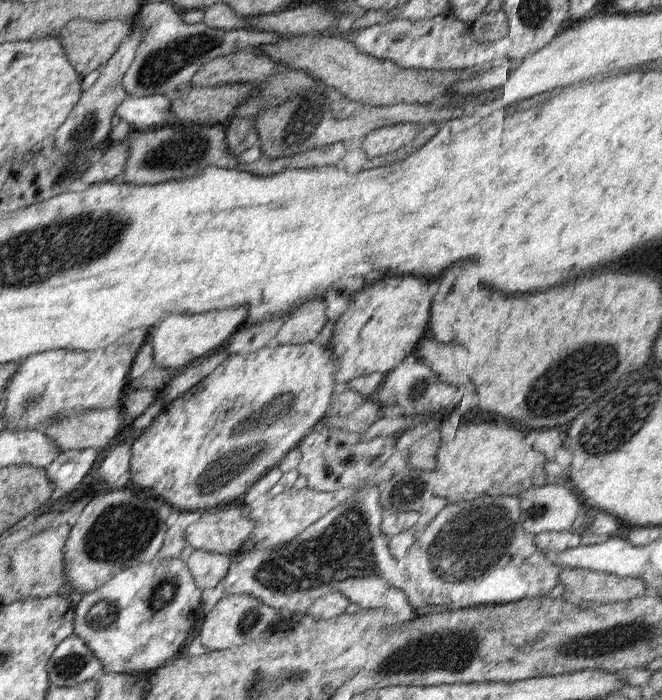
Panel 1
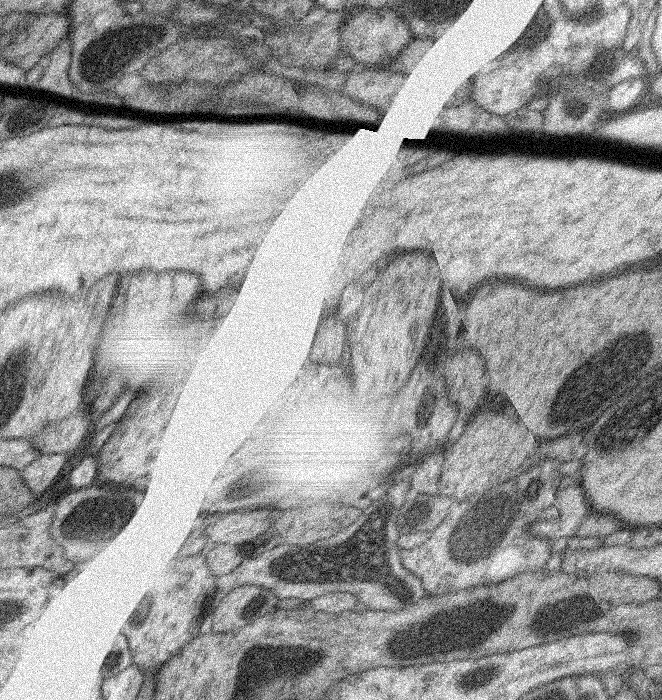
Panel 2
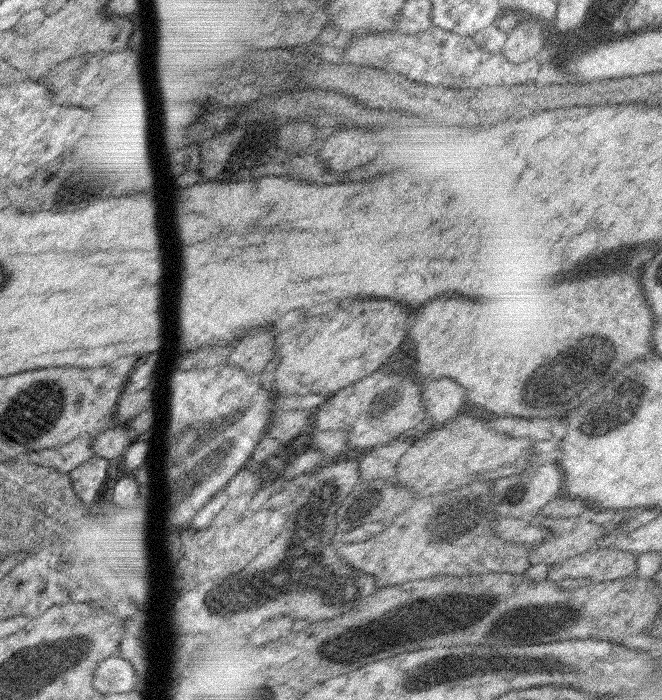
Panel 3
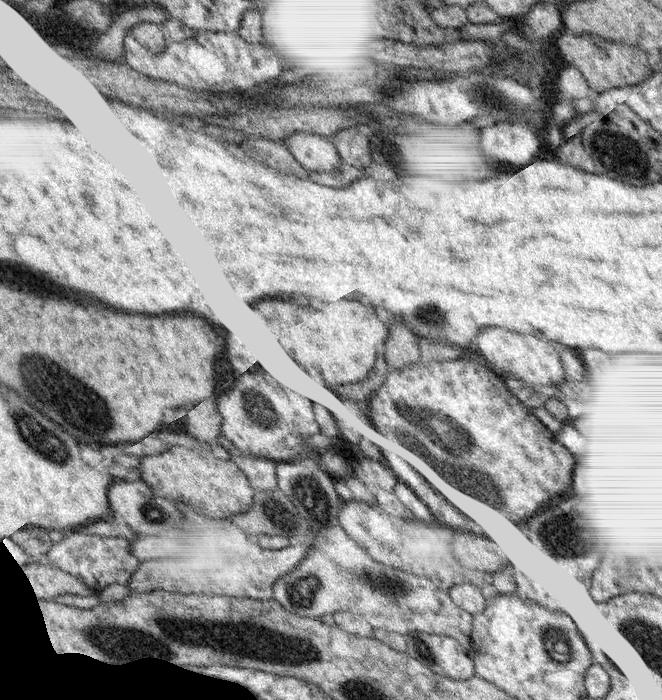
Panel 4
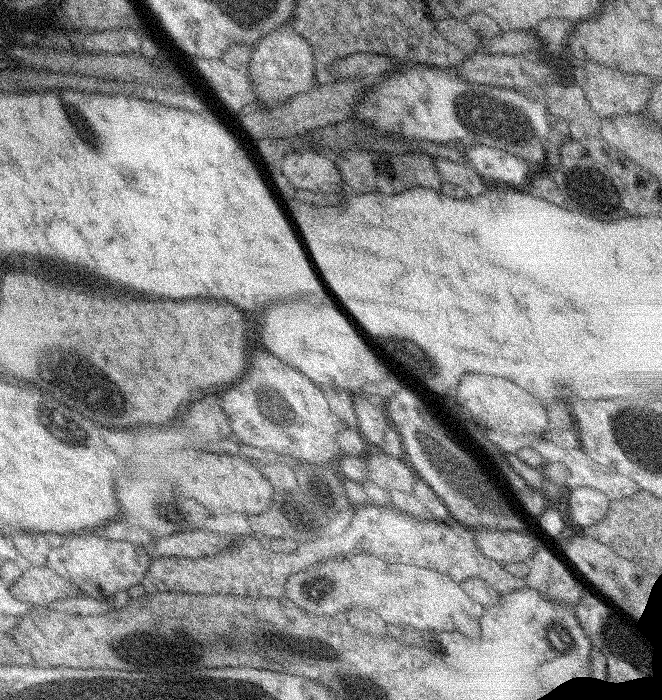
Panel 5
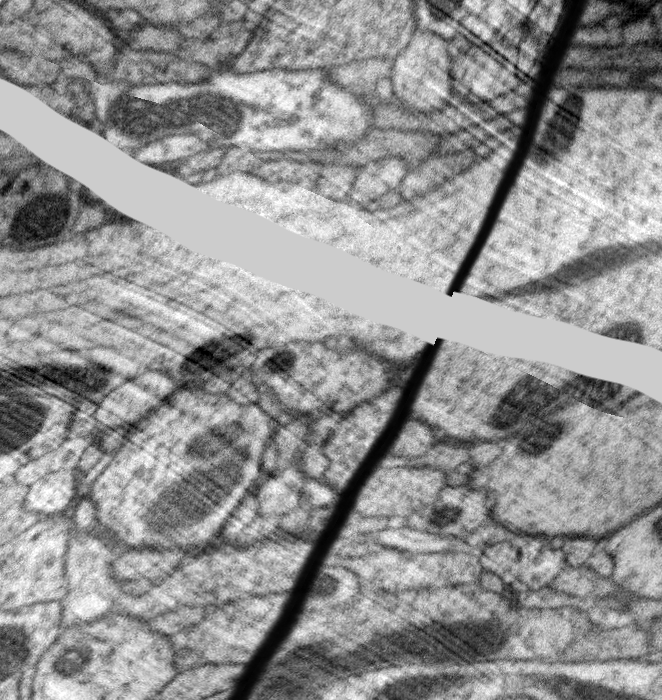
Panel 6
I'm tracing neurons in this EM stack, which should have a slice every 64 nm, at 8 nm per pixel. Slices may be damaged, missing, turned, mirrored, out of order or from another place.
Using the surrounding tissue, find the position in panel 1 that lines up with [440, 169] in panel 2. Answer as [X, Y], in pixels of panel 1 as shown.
[405, 161]

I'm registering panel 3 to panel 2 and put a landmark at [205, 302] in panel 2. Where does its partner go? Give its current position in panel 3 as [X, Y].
[196, 353]

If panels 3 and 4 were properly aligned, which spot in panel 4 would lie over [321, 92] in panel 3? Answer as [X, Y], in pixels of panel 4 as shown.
[321, 96]

